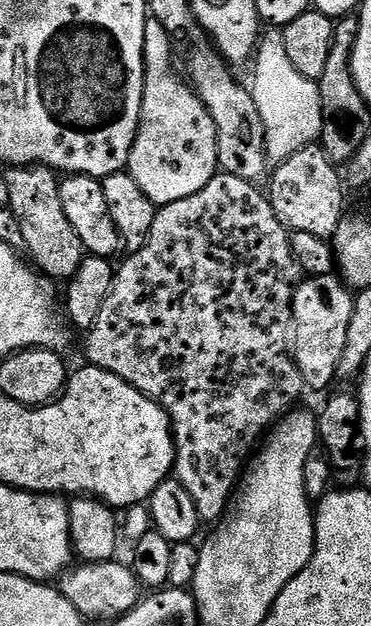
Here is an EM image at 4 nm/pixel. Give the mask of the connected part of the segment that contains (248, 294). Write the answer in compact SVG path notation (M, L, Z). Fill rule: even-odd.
M218 174L211 178L211 182L207 182L207 186L203 186L203 190L199 190L199 194L191 194L191 198L183 198L179 202L160 205L155 222L151 222L151 232L147 234L143 246L139 251L126 255L121 268L119 264L114 271L113 285L107 294L107 302L103 302L99 318L95 318L95 326L91 326L84 333L85 356L89 359L86 361L92 367L102 368L123 378L123 382L135 386L135 390L154 400L169 416L172 447L175 453L173 458L175 479L187 490L187 494L193 499L194 510L205 522L209 520L217 522L224 516L255 445L296 405L293 403L300 398L301 392L306 391L291 351L293 292L297 289L303 273L293 257L289 229L281 225L279 218L275 218L275 210L268 195L262 189L260 192L257 187L252 180Z

